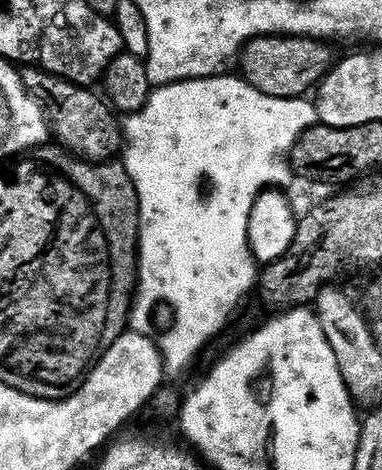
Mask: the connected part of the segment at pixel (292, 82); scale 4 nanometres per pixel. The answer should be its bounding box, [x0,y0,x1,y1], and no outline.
[245,36,335,98]

